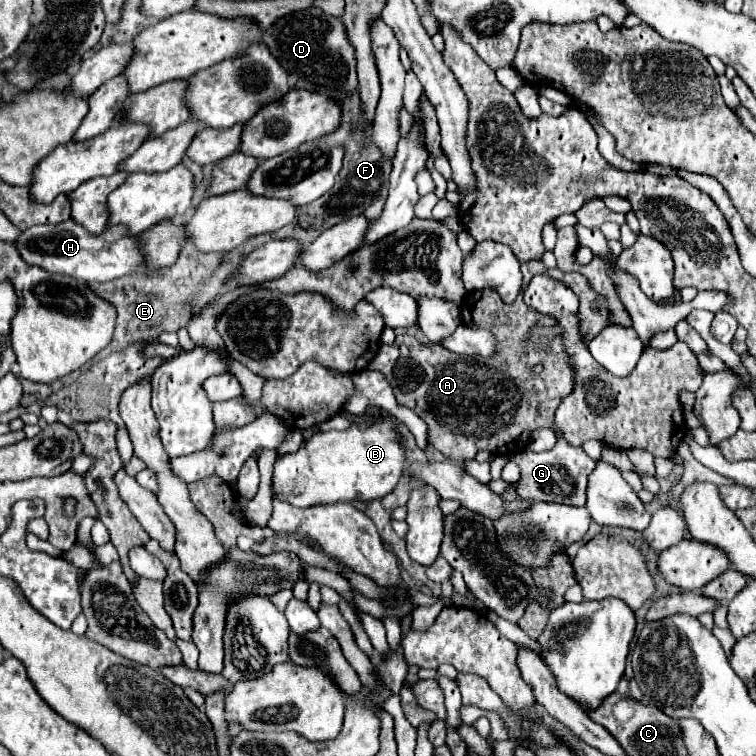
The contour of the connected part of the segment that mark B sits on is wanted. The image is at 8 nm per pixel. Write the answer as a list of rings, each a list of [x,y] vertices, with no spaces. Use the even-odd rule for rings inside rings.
[[[381,414],[373,422],[363,424],[351,424],[347,430],[329,430],[329,432],[317,432],[309,440],[303,442],[303,446],[293,452],[285,454],[275,462],[273,470],[273,492],[277,498],[291,502],[293,506],[307,508],[315,504],[331,504],[341,500],[375,500],[389,494],[397,482],[403,476],[403,468],[407,462],[407,448],[405,448],[405,436],[399,432],[397,422],[389,414]]]

